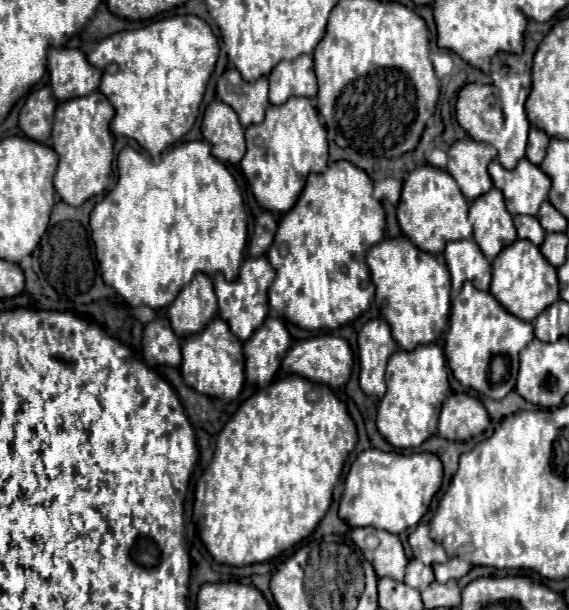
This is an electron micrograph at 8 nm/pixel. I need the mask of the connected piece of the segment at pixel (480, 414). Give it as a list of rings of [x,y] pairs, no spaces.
[[[452,393],[440,411],[438,435],[452,441],[468,441],[480,435],[490,423],[484,405],[468,393]]]

